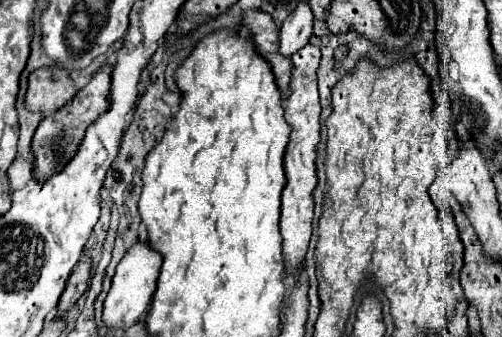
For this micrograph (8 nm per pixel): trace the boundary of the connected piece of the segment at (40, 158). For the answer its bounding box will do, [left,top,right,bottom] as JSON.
[32,65,112,181]

